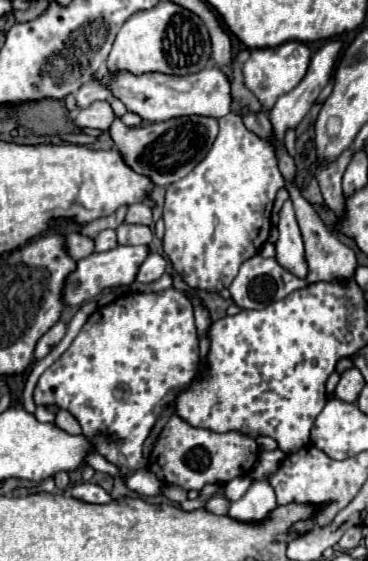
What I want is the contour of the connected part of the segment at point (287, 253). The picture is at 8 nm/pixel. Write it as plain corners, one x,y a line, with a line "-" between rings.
286,200
280,208
280,220
278,220
278,242
276,242
276,260
282,268
290,270
298,278
306,278
308,266
304,258
304,244
300,236
300,228
296,224
294,206
292,200

